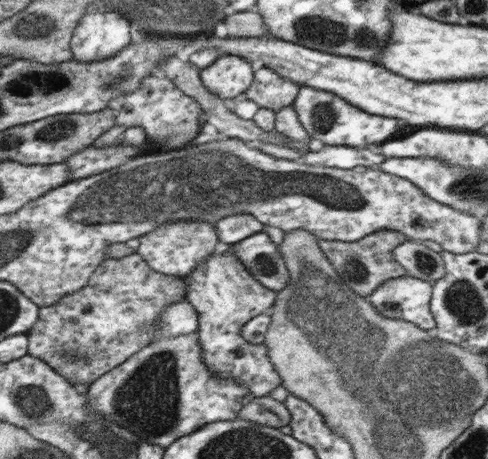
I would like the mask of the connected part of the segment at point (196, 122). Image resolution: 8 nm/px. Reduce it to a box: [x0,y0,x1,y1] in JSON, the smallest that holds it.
[117,74,204,148]

